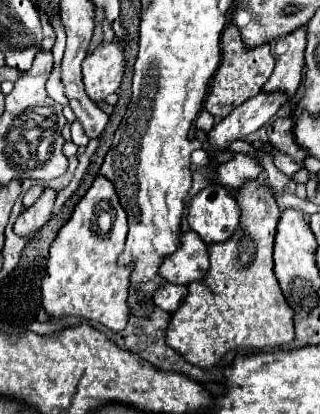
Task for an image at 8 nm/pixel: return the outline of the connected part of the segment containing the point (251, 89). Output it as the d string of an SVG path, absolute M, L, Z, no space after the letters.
M229 24L223 30L223 38L221 38L221 66L213 76L211 82L211 90L209 96L205 100L205 108L213 114L213 116L221 116L225 118L229 112L233 112L237 106L241 106L243 102L247 102L249 98L257 96L263 88L263 84L269 80L271 72L273 72L275 60L269 52L269 44L261 44L257 48L247 48L239 36L239 28L235 24Z

